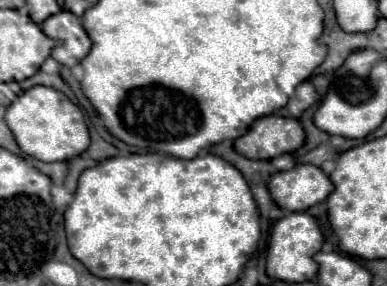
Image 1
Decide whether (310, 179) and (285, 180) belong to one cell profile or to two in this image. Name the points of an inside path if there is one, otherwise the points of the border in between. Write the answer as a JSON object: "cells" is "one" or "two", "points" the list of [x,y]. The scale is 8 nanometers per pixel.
{"cells":"one","points":[[297,176]]}

